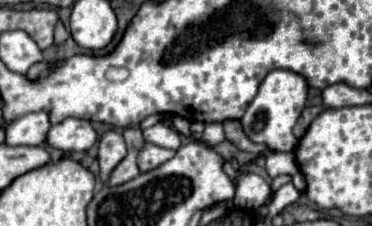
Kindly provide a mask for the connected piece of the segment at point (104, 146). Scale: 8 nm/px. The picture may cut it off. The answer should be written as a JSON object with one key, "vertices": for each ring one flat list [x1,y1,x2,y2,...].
{"vertices":[[107,130,99,140,99,154,97,154,103,182,109,180,111,170,123,160,125,154,127,154,127,150,125,150,123,136,119,132,115,132,115,130]]}

